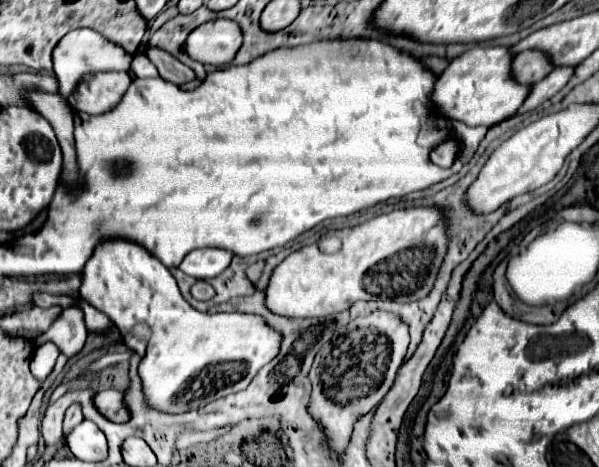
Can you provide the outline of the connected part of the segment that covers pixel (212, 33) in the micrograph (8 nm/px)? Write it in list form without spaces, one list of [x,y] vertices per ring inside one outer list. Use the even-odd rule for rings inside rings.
[[[213,18],[197,26],[185,40],[183,50],[201,64],[229,64],[243,42],[239,24],[229,18]]]

